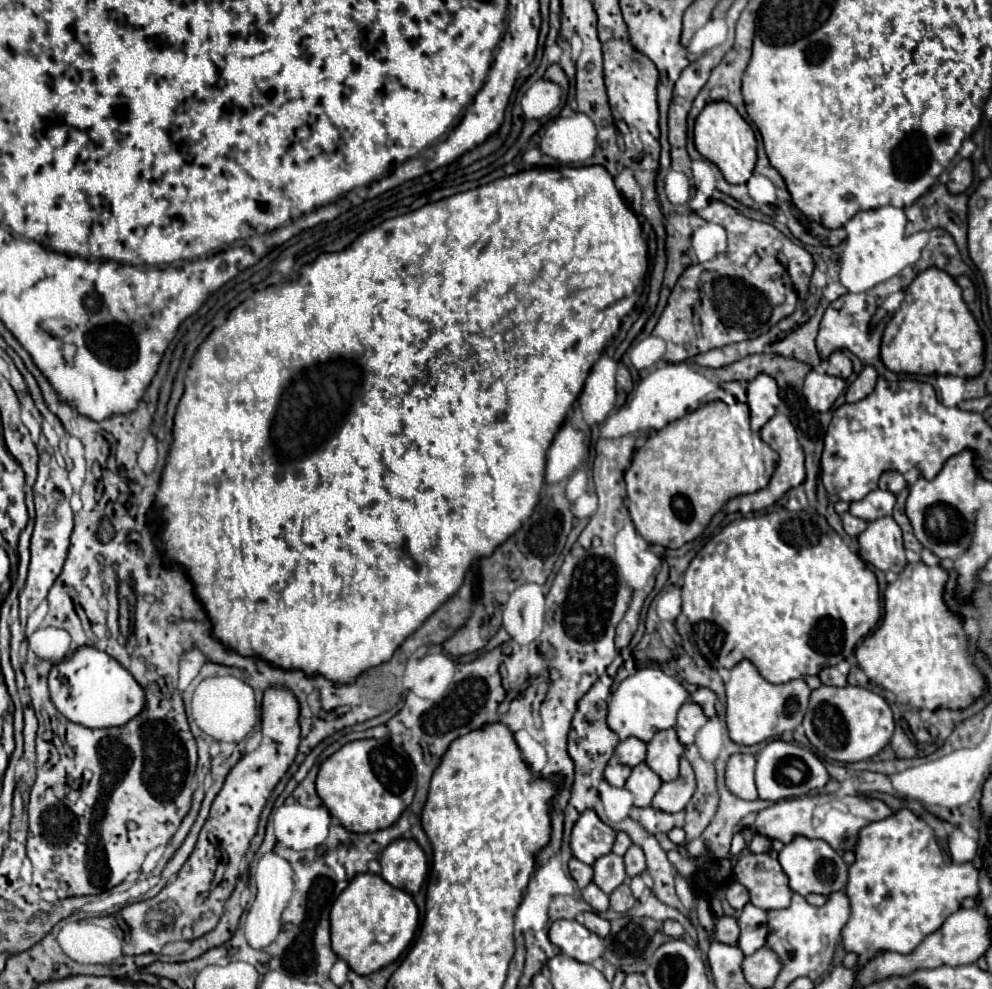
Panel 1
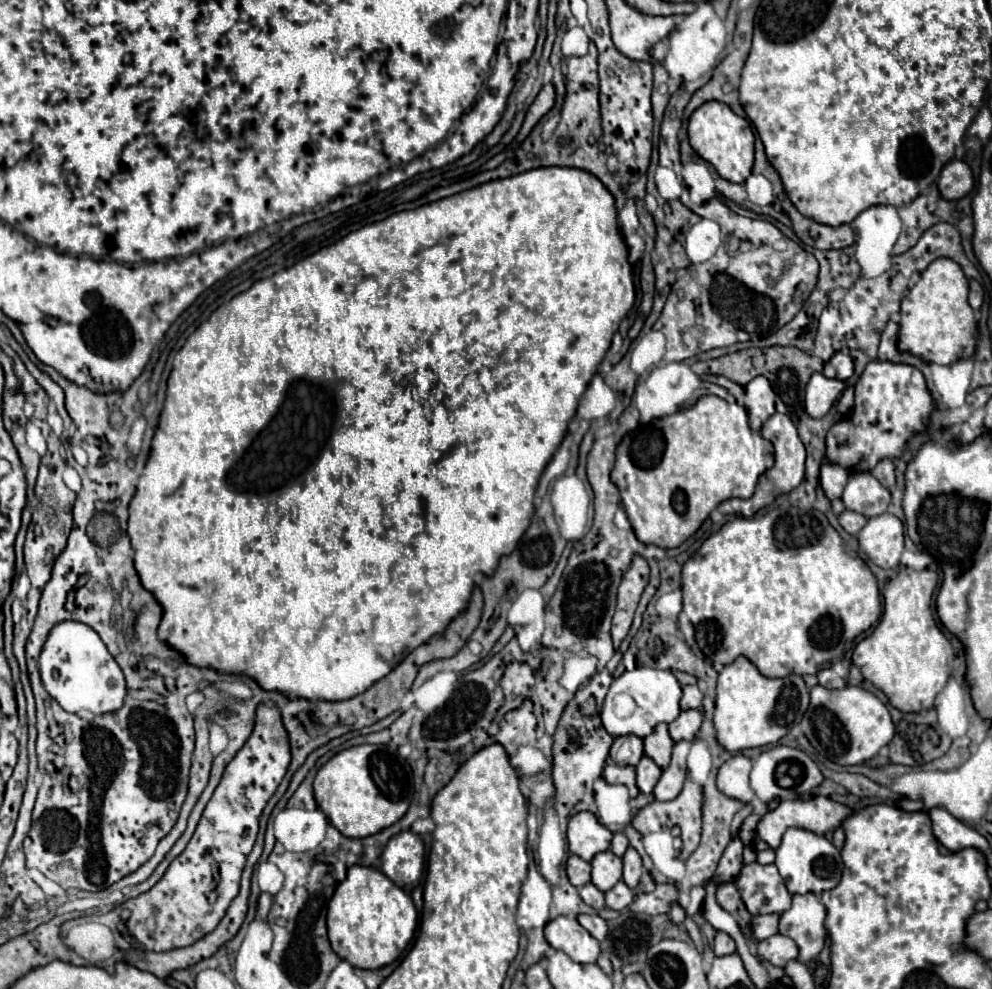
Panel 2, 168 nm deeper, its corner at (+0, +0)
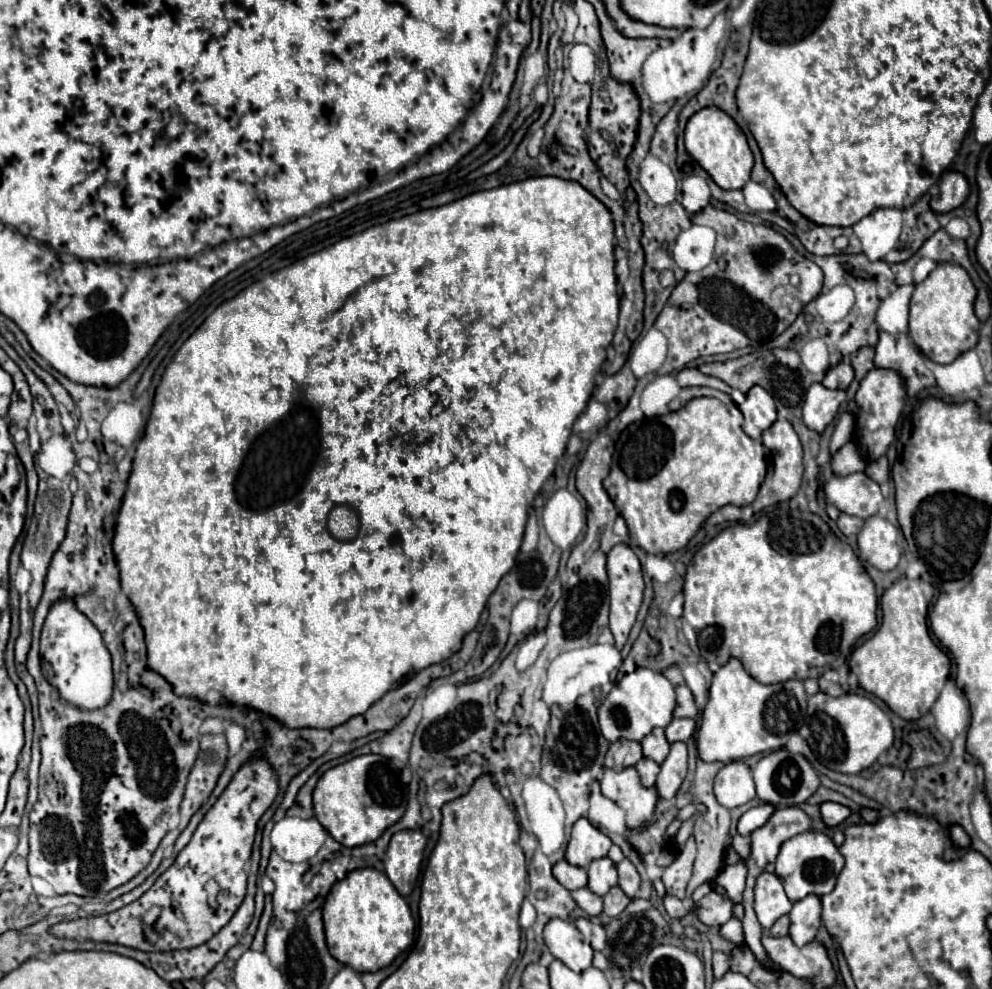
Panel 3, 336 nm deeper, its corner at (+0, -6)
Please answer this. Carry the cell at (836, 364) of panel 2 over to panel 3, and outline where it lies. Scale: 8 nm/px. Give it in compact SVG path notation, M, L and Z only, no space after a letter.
M838 363L836 367L828 369L826 377L822 379L822 385L828 389L842 389L846 391L850 381L854 379L854 369L850 363Z

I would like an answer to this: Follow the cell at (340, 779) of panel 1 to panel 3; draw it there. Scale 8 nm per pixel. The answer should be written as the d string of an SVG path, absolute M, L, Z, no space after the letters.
M360 755L326 771L314 789L314 815L344 847L370 843L406 811L406 789L400 773L382 755Z

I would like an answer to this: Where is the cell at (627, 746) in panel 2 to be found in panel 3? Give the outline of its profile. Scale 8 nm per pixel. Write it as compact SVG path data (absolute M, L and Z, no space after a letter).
M620 739L620 741L614 741L606 753L606 759L604 759L604 767L610 767L610 769L624 769L624 767L632 767L638 763L638 759L642 759L642 747L638 741L626 741L626 739Z

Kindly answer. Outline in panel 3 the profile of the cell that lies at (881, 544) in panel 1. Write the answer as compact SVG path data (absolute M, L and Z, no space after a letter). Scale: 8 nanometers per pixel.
M868 517L858 533L860 559L880 571L892 571L900 561L898 529L882 517Z

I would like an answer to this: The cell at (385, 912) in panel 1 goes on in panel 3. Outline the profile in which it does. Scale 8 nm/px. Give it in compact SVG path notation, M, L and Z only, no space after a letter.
M372 867L354 869L342 881L336 881L324 901L322 913L330 955L358 973L378 971L390 965L416 937L416 923L408 903L390 879Z

